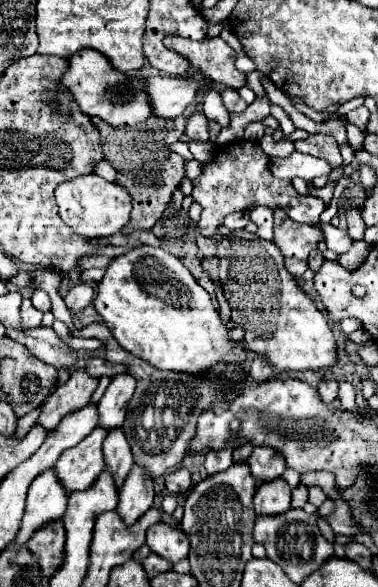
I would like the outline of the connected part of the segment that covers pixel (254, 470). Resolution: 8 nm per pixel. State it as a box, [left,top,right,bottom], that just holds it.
[248,447,286,483]

